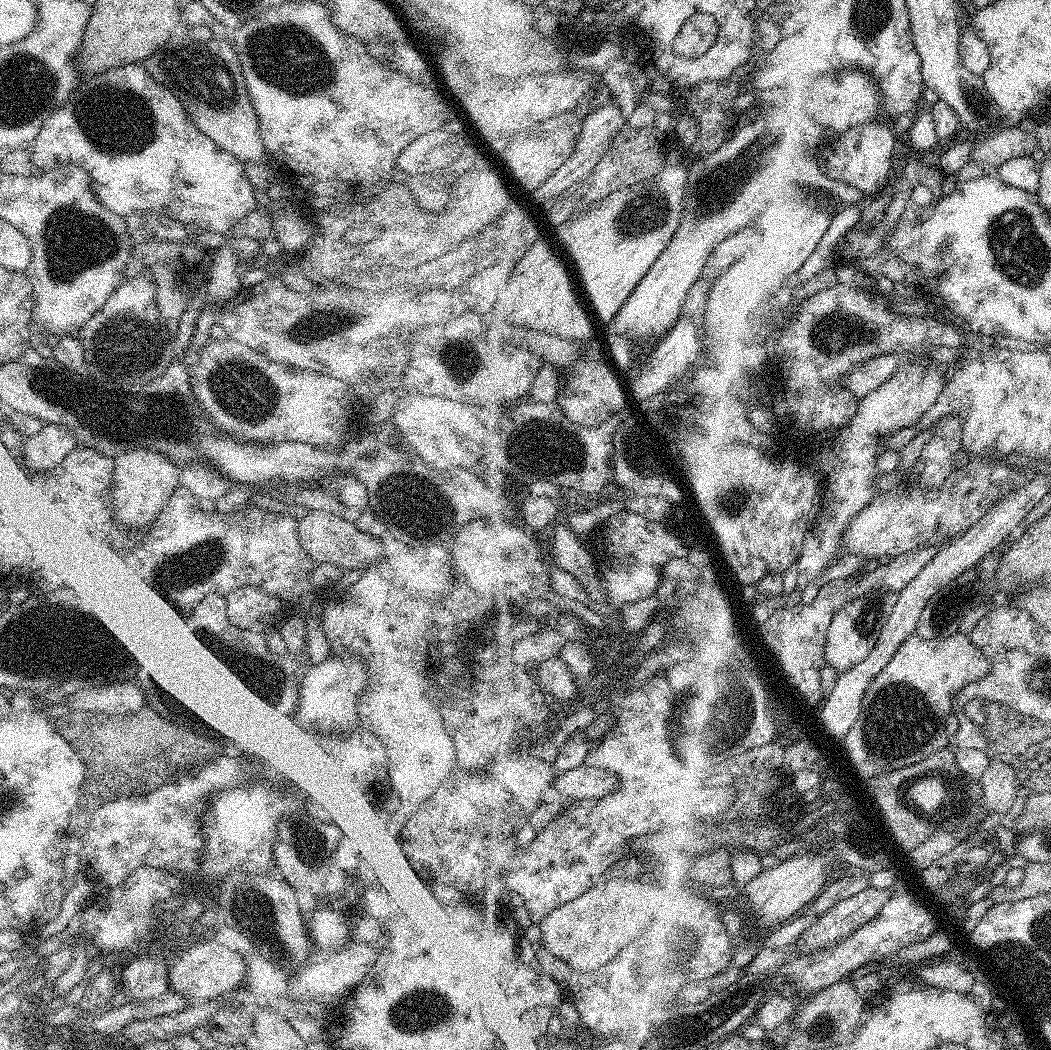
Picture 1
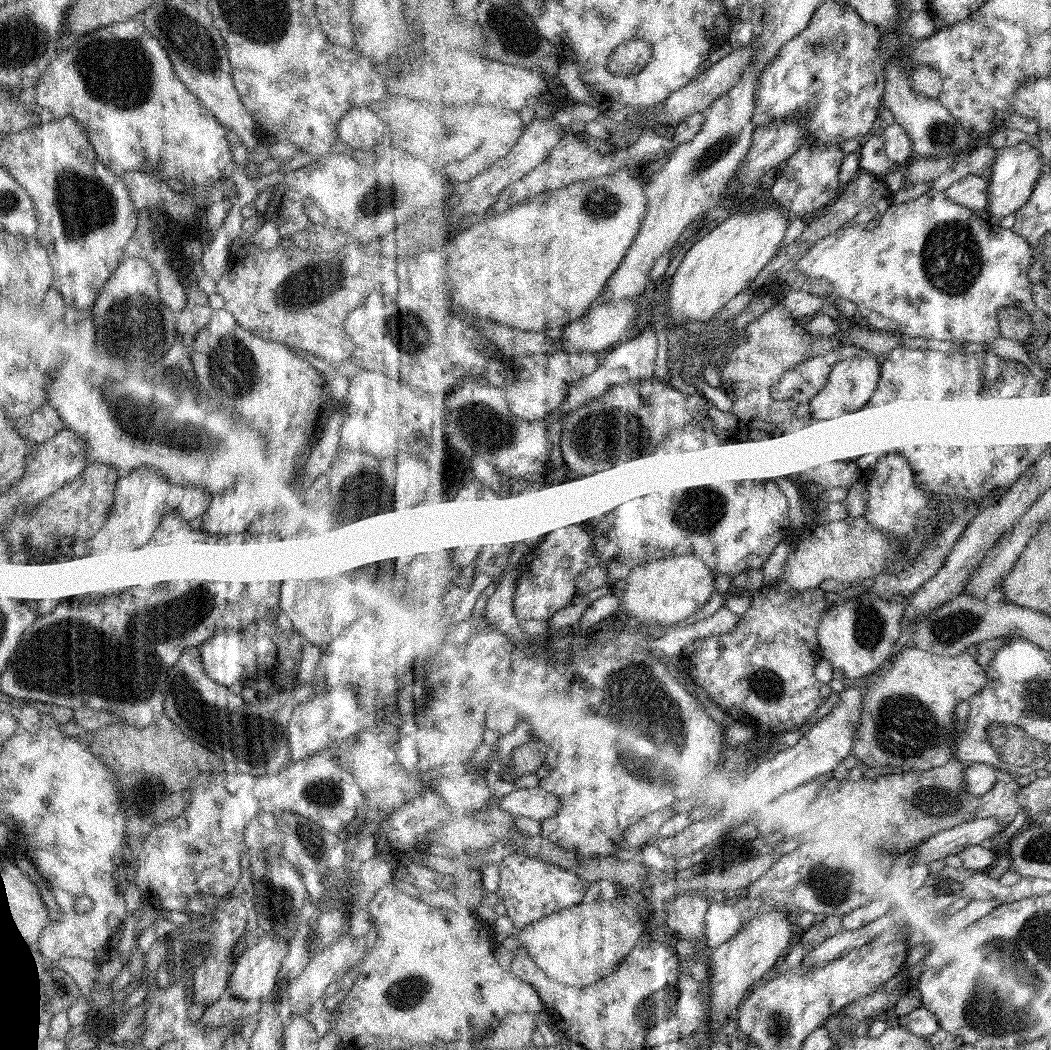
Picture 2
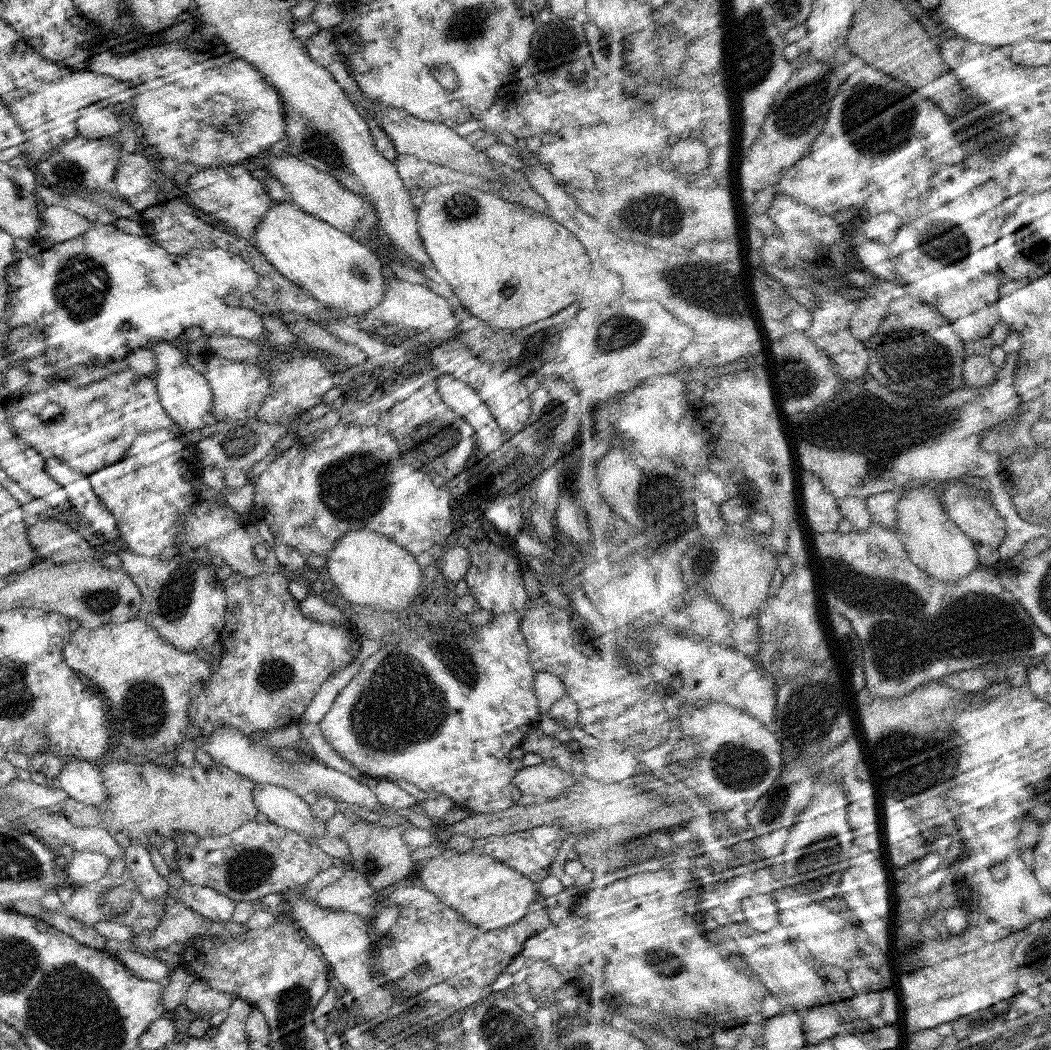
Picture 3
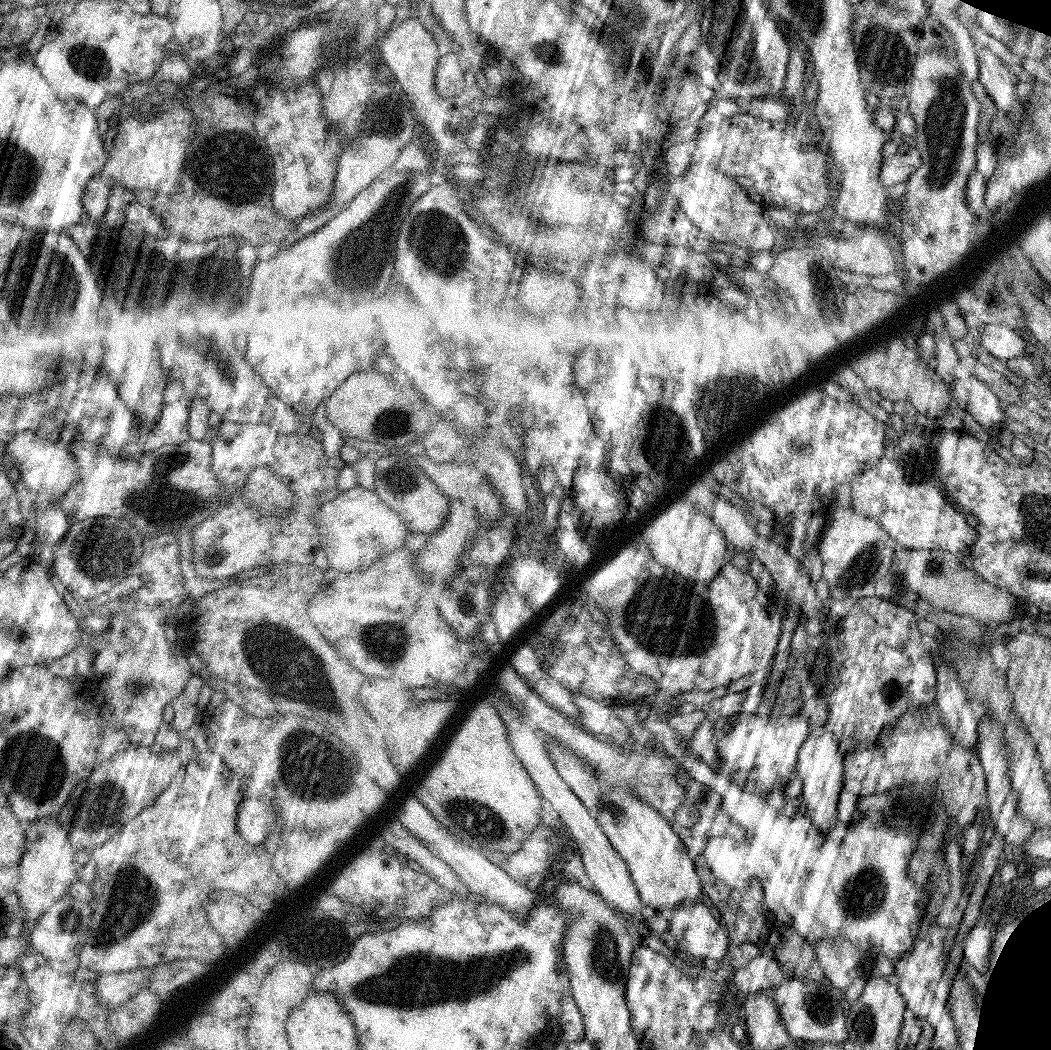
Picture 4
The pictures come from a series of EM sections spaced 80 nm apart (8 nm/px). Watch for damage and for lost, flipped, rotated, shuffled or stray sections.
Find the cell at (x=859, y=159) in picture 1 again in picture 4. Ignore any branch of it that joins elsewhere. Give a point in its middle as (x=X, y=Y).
(x=699, y=933)

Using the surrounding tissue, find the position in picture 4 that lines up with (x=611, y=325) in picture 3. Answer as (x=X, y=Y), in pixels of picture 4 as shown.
(x=383, y=650)

